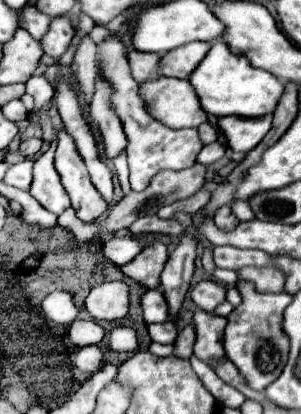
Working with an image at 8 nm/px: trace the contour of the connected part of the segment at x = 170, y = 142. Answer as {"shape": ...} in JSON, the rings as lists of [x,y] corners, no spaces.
{"shape":[[[115,36],[99,44],[99,58],[97,66],[103,76],[109,76],[115,86],[113,94],[113,108],[121,114],[121,122],[127,134],[127,160],[129,160],[129,182],[135,192],[141,192],[149,186],[151,178],[161,170],[183,170],[197,162],[197,154],[201,152],[203,144],[199,140],[199,132],[195,128],[173,130],[165,124],[157,122],[145,108],[145,102],[139,100],[139,82],[131,76],[129,60],[127,60],[127,46],[119,42]]]}

